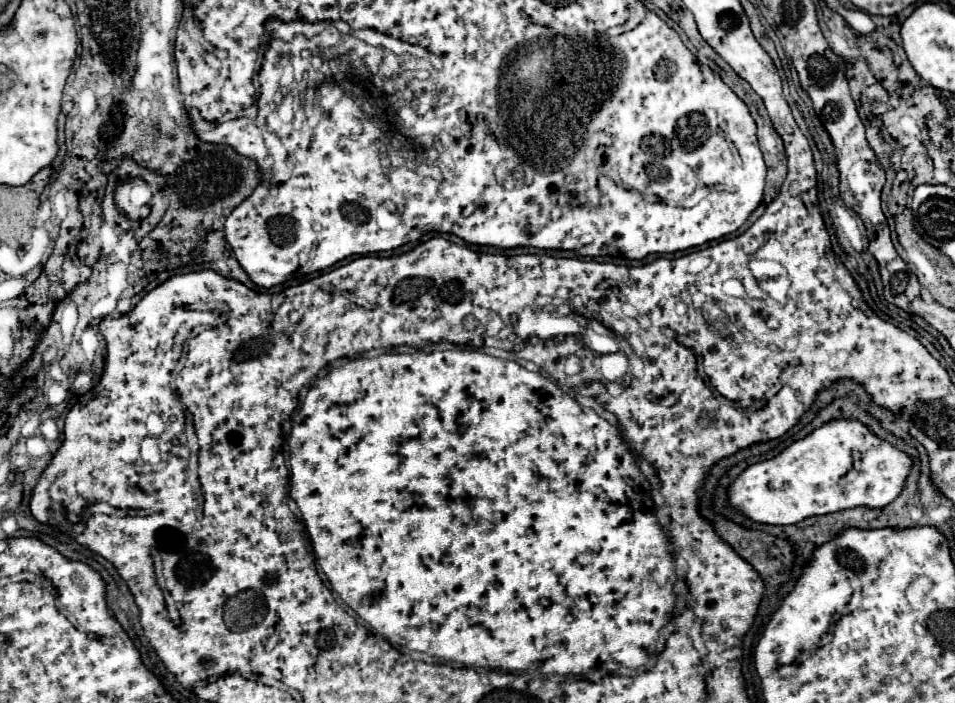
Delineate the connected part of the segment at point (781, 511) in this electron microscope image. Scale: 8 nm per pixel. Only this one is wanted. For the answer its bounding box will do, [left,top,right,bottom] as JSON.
[727,418,911,526]

